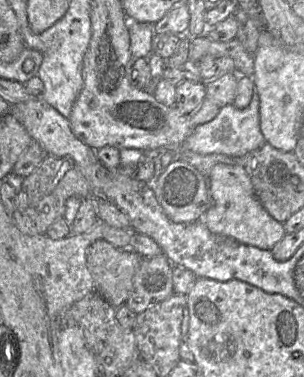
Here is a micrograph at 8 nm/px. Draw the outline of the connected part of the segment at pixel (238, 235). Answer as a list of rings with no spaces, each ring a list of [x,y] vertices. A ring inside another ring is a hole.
[[[218,163],[210,170],[209,178],[211,203],[202,221],[212,233],[263,250],[271,250],[285,236],[283,223],[275,220],[263,207],[243,167]]]

